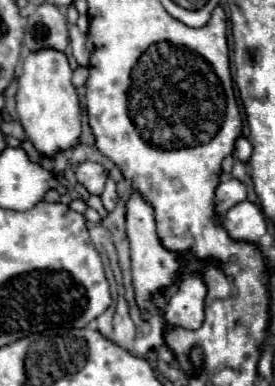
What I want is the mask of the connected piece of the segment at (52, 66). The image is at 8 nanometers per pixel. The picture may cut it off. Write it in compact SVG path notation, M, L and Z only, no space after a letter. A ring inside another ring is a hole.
M43 48L25 58L17 90L19 122L31 140L39 160L53 158L57 152L75 148L81 136L81 106L77 90L71 82L71 68L63 52Z

